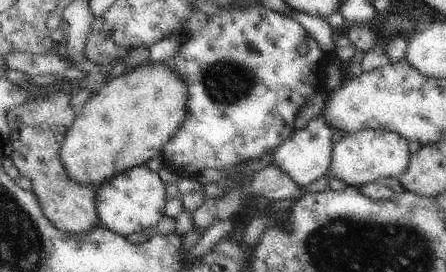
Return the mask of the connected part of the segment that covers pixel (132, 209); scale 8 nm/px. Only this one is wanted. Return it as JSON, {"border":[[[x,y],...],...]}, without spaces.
{"border":[[[138,166],[105,181],[99,187],[95,200],[100,224],[128,237],[147,229],[156,229],[162,221],[167,202],[166,183],[147,166]]]}

